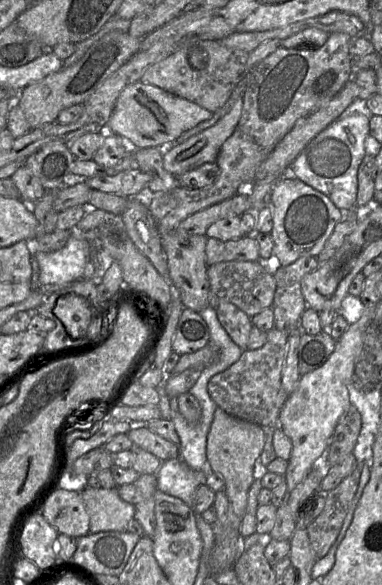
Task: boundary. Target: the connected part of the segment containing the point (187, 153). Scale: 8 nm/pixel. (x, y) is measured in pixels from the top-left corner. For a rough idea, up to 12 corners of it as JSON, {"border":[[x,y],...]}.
{"border":[[243,97],[216,124],[165,152],[179,177],[215,162],[236,129]]}

